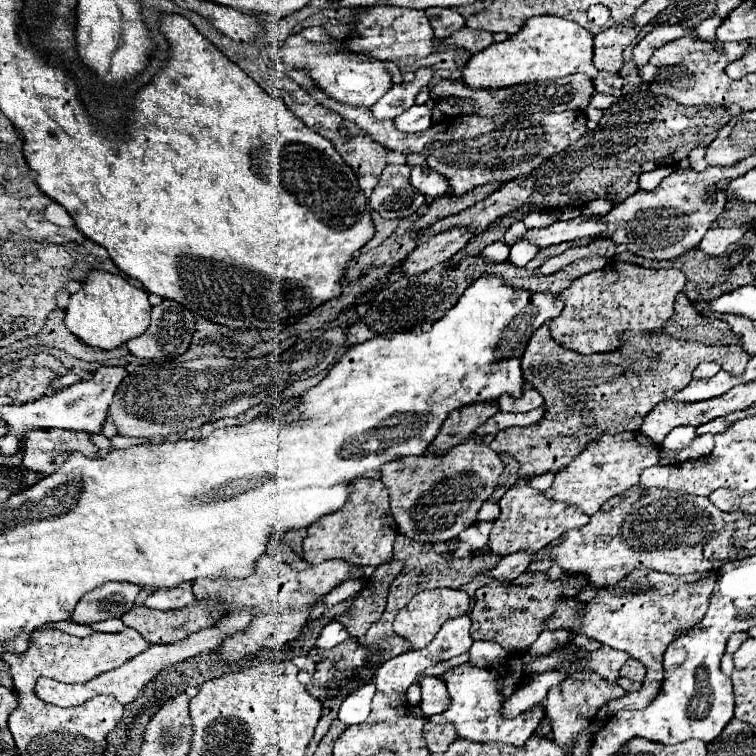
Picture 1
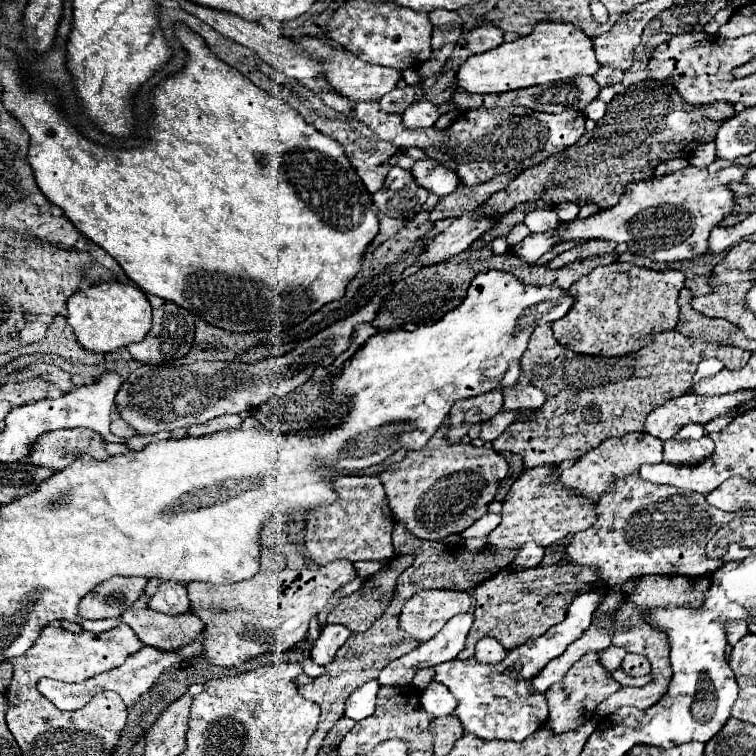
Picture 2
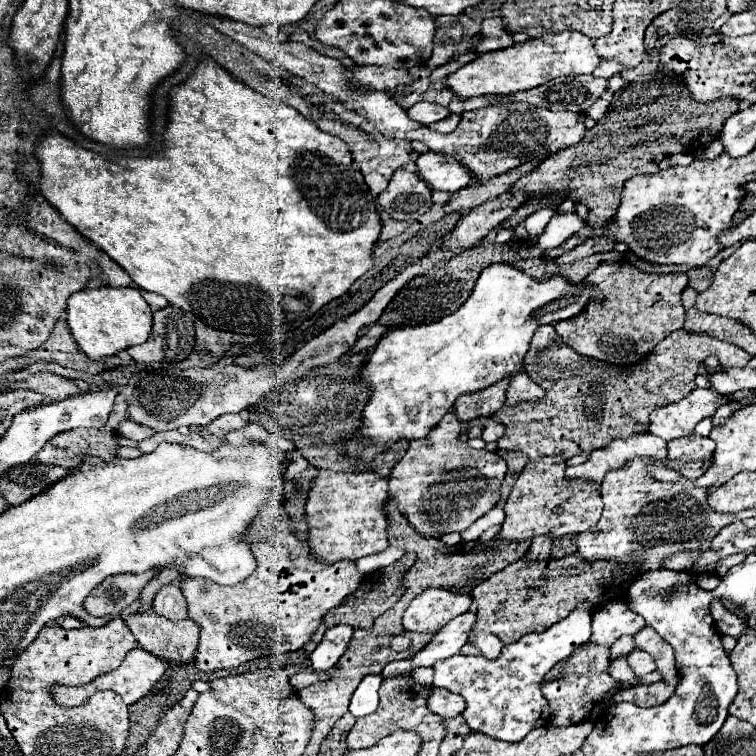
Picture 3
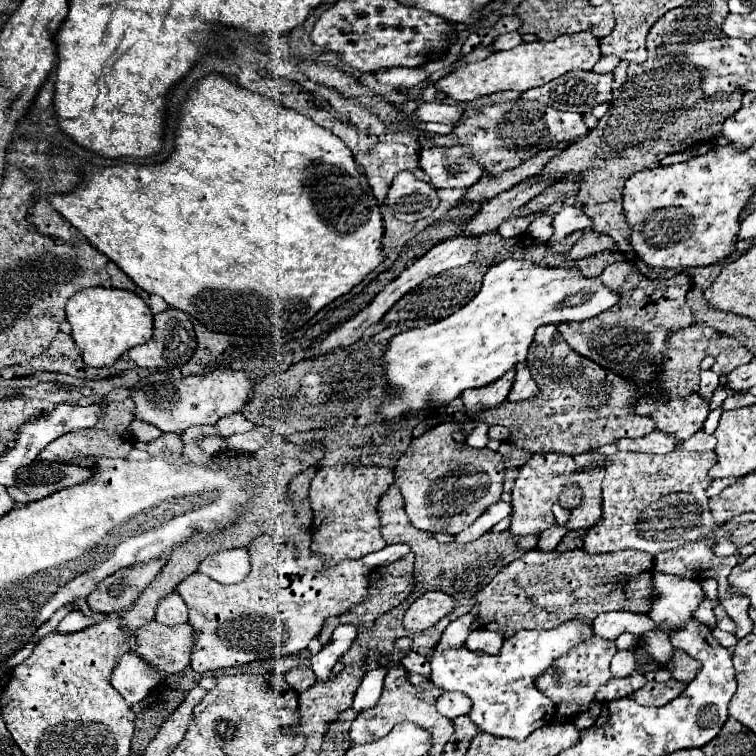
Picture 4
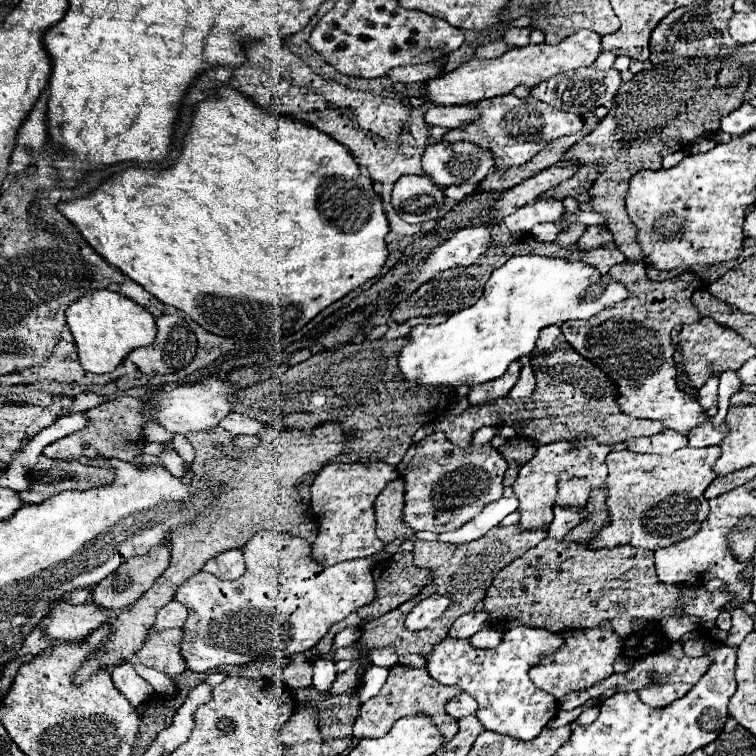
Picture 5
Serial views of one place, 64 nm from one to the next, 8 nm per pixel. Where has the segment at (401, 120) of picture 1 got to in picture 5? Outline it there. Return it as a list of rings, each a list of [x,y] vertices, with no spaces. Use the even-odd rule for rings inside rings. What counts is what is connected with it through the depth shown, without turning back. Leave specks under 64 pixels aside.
[[[430,106],[424,114],[428,124],[438,124],[444,128],[460,128],[478,118],[474,106]]]

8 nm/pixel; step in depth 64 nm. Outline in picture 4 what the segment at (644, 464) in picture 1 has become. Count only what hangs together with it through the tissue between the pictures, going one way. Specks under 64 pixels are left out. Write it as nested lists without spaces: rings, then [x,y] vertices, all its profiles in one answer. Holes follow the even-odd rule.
[[[652,432],[650,436],[642,436],[642,438],[620,438],[616,442],[618,450],[626,450],[626,452],[650,452],[650,454],[668,454],[674,450],[676,446],[676,438],[668,438],[662,432]]]

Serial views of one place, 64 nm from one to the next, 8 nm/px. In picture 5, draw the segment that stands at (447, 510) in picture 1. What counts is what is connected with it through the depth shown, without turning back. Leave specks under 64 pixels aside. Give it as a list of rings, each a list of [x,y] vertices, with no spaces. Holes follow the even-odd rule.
[[[432,432],[426,438],[422,438],[420,442],[414,442],[396,468],[400,480],[404,480],[404,488],[406,488],[404,490],[406,502],[404,502],[404,510],[402,510],[406,524],[414,530],[428,530],[428,532],[436,532],[436,534],[462,528],[466,522],[476,518],[476,514],[480,514],[486,504],[502,498],[502,478],[504,478],[506,466],[508,464],[504,460],[504,456],[490,444],[460,448],[460,446],[452,444],[444,436],[444,432]]]

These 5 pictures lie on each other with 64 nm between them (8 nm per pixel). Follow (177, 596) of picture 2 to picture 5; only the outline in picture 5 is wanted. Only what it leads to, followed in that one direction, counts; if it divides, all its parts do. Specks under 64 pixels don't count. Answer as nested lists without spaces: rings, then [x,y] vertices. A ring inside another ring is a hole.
[[[176,598],[170,600],[164,608],[160,608],[154,628],[166,630],[166,628],[182,628],[186,622],[186,606],[180,604]]]

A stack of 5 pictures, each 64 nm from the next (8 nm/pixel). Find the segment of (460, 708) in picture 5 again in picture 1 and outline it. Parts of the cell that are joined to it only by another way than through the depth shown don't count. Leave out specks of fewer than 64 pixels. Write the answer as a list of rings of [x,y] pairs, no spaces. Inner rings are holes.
[[[422,676],[418,680],[420,688],[422,688],[422,702],[420,708],[424,712],[424,716],[434,716],[440,714],[448,708],[448,694],[444,688],[444,682],[436,676]]]

